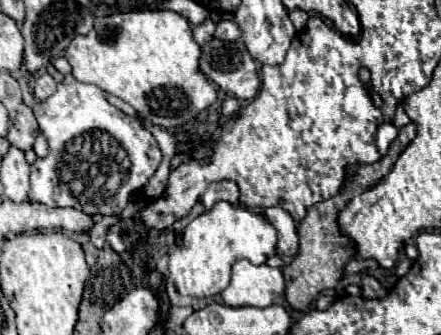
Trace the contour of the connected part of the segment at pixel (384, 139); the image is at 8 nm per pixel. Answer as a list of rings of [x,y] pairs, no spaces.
[[[384,123],[382,127],[378,127],[376,147],[378,147],[380,155],[386,155],[386,153],[388,153],[388,147],[390,147],[390,143],[396,139],[396,135],[398,135],[398,129],[396,129],[392,123]]]

